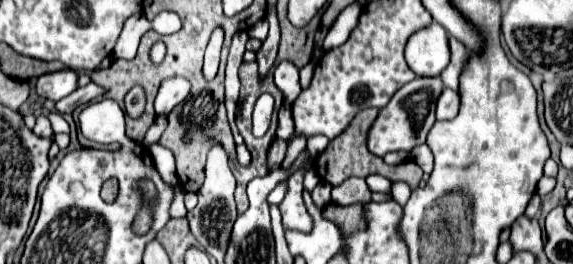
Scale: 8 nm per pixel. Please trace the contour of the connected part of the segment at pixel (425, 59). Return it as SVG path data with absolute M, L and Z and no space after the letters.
M432 22L412 34L406 44L406 62L418 76L438 76L450 62L448 32Z

